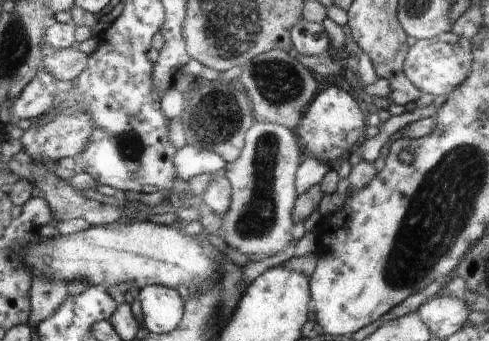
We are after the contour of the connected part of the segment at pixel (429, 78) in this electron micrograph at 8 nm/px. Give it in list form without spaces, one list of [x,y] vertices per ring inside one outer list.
[[[451,30],[431,39],[420,39],[410,46],[403,62],[404,74],[408,80],[424,94],[432,96],[448,94],[460,86],[471,73],[473,63],[472,45],[470,40],[454,34]]]

